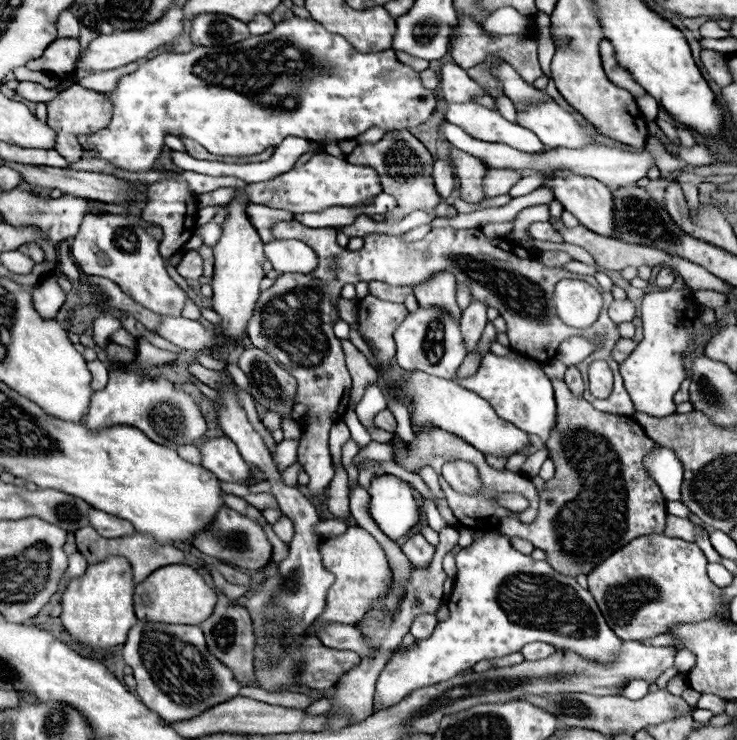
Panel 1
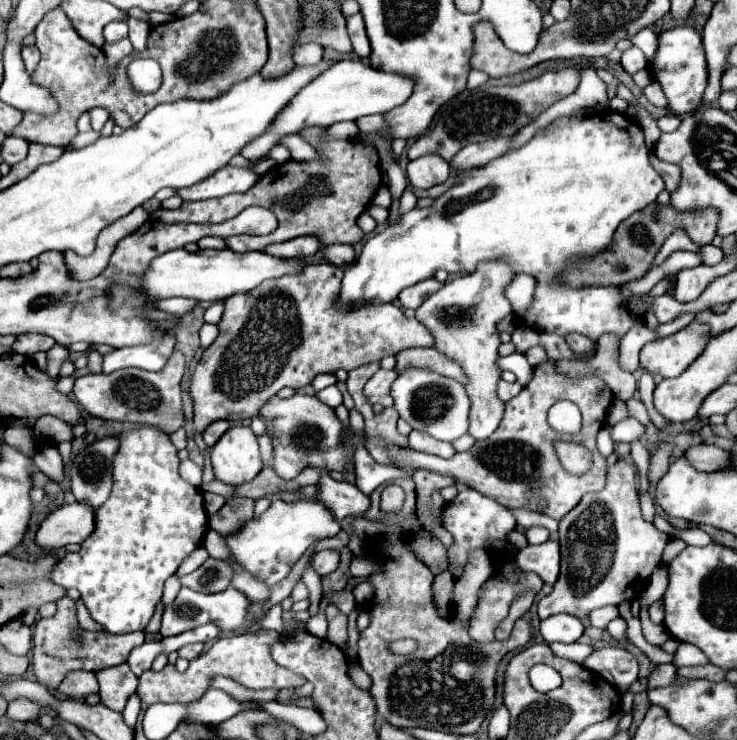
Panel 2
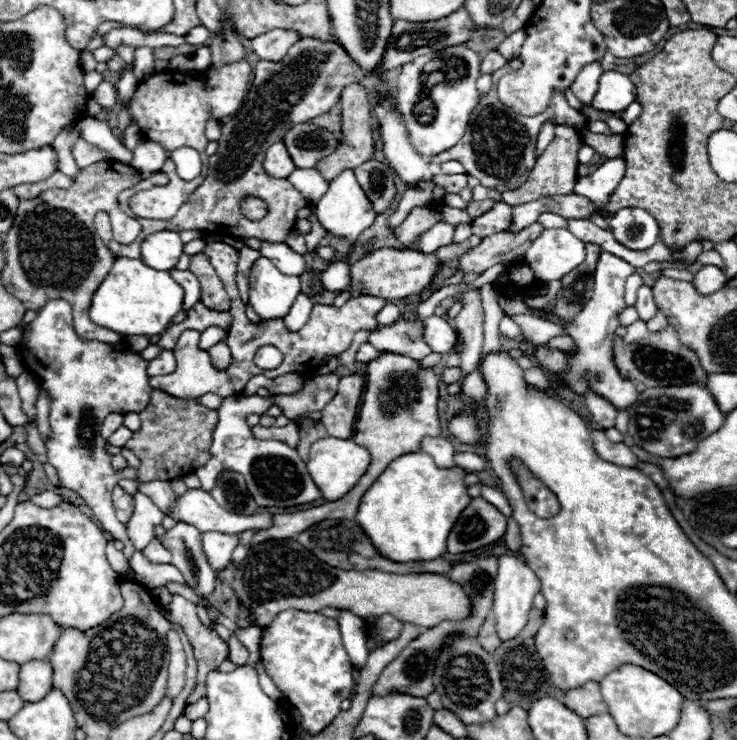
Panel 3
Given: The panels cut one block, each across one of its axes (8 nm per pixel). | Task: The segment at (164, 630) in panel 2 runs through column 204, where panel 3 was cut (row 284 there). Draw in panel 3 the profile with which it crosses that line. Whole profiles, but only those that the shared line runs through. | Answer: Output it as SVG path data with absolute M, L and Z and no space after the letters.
M602 252L598 256L598 264L596 264L596 272L594 272L594 294L592 294L588 306L584 306L584 310L580 314L576 314L576 322L566 326L566 330L568 330L570 338L574 340L580 354L576 358L568 358L564 352L558 352L558 350L554 350L554 352L538 350L540 364L544 368L548 368L552 372L552 376L556 372L564 372L566 382L570 384L570 388L576 394L584 394L586 388L592 388L592 390L596 390L596 394L604 394L604 398L608 398L608 402L612 402L618 410L632 406L638 398L636 384L622 380L612 362L612 338L614 338L616 328L620 326L618 316L626 308L624 282L634 272L636 272L636 268L630 266L626 260L622 260L610 252Z

